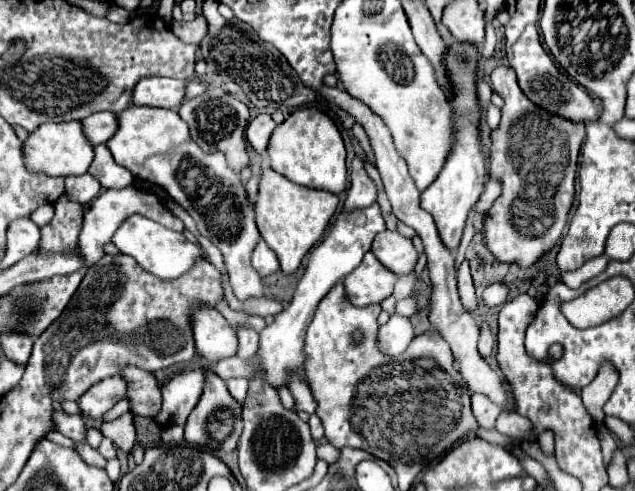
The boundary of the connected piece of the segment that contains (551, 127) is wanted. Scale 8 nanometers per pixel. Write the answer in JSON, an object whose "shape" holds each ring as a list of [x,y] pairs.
{"shape":[[[499,65],[491,73],[493,89],[503,97],[501,125],[491,133],[491,177],[503,183],[503,193],[485,215],[491,253],[501,263],[533,267],[559,241],[575,195],[575,171],[579,147],[585,139],[585,123],[571,121],[537,107],[521,91],[511,67]]]}

